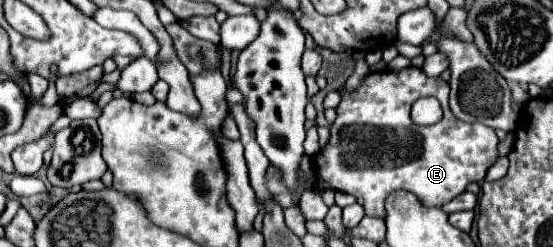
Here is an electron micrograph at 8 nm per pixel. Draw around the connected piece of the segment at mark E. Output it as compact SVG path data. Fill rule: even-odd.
M405 68L399 72L383 70L369 72L355 90L339 88L341 102L337 106L337 120L331 124L331 138L325 148L321 148L311 160L311 176L315 182L323 180L331 190L353 194L363 200L363 208L369 216L385 218L385 198L393 190L409 190L425 206L443 206L447 200L465 192L469 182L481 184L487 168L497 160L499 138L495 130L483 124L469 124L459 118L449 108L449 84L441 78L429 78L421 68ZM423 96L433 96L441 102L443 120L433 126L417 126L411 120L411 106Z

